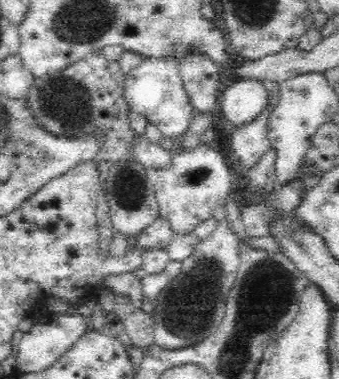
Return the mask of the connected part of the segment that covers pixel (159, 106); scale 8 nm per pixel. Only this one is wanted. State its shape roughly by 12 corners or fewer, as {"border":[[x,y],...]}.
{"border":[[143,60],[125,98],[162,137],[189,131],[194,107],[174,61]]}

